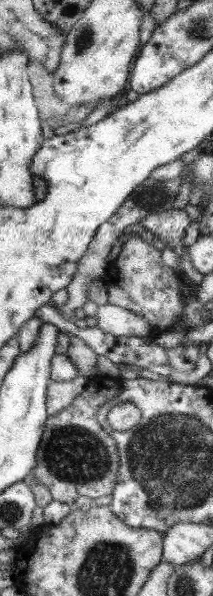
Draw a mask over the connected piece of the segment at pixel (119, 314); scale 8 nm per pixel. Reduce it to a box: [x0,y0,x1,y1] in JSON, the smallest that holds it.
[97,304,149,337]

